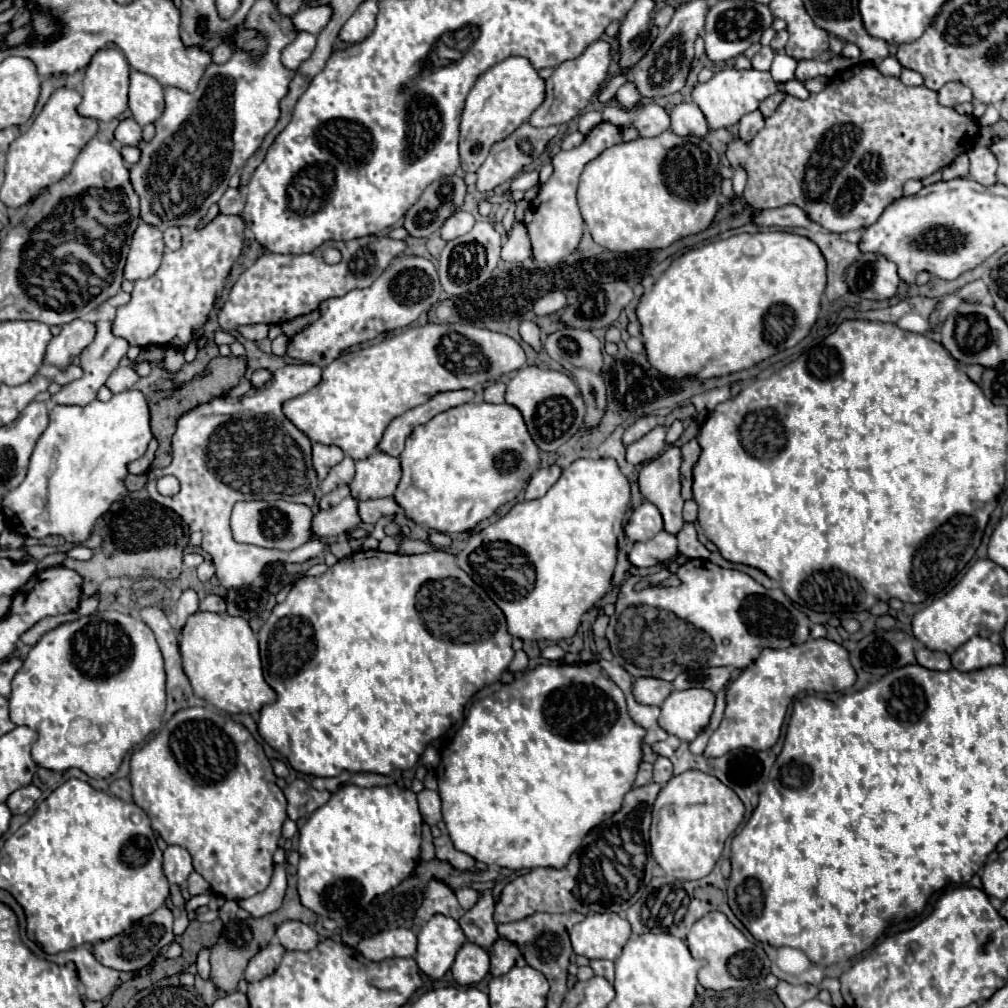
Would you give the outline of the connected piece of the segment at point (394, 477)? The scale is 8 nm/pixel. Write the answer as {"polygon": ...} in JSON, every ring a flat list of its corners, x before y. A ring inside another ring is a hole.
{"polygon":[[375,450,369,458,355,462,355,478,351,482,351,494,357,500,393,496,401,478,399,458]]}

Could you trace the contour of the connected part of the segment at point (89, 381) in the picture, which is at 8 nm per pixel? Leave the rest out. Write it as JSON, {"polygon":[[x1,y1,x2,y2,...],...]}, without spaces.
{"polygon":[[97,322,95,326,97,326,95,340,85,350,81,350,81,354,79,354,79,366,83,370,83,376,79,380,73,380,73,382,61,386,61,390,51,396,53,404,63,404,63,406,79,404,79,406,83,406,83,404,93,402,97,398,97,390,105,384,105,380,109,378,109,374,119,366,119,360,127,354,129,342,125,342,123,338,113,336,111,322]]}

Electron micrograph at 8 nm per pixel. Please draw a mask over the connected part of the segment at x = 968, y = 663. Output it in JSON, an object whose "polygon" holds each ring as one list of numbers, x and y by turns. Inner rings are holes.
{"polygon":[[973,636,961,648,951,654,953,668,959,672,971,672,1005,662,1005,652,1001,644,993,644,989,638]]}

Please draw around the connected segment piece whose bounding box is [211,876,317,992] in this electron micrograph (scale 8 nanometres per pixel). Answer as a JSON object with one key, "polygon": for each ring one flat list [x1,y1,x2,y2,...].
{"polygon":[[295,876,289,878,289,888,287,888,285,900,283,900,279,910,275,910,263,918,233,920,223,928,217,944,211,948,211,982,215,984,215,988,221,992,233,992,237,988,237,982,243,976,249,960,271,942,277,926,285,920,299,920,305,924,315,924,315,920,317,920,317,916,313,912,309,912,305,906,301,906,299,896,297,896,297,888,295,888]]}

